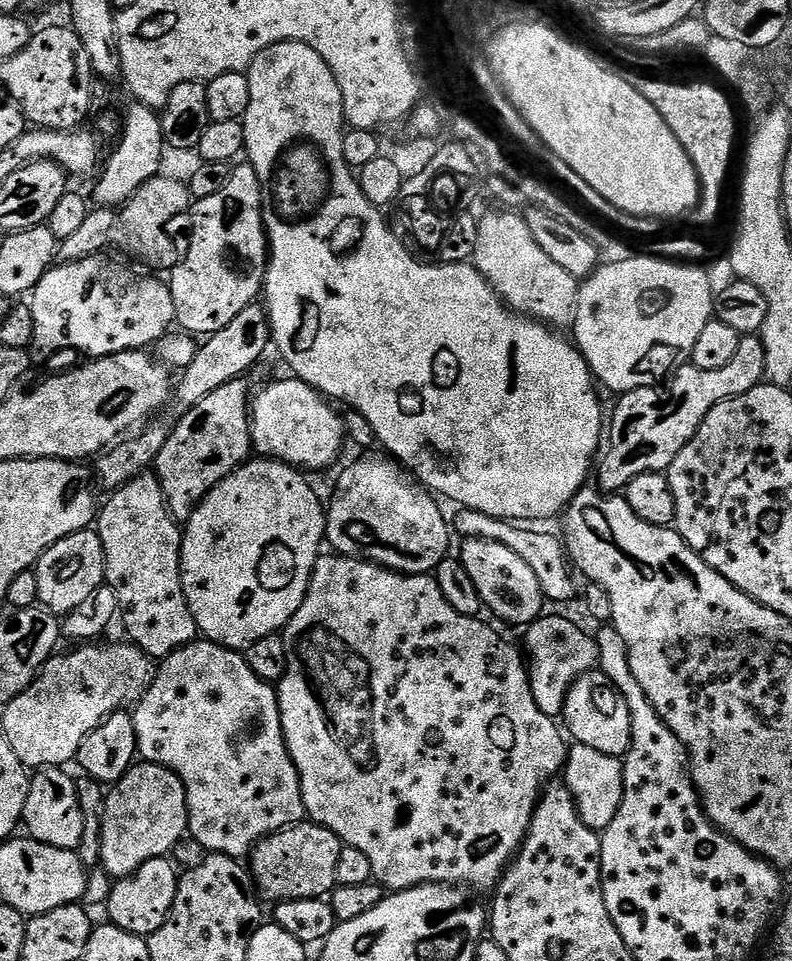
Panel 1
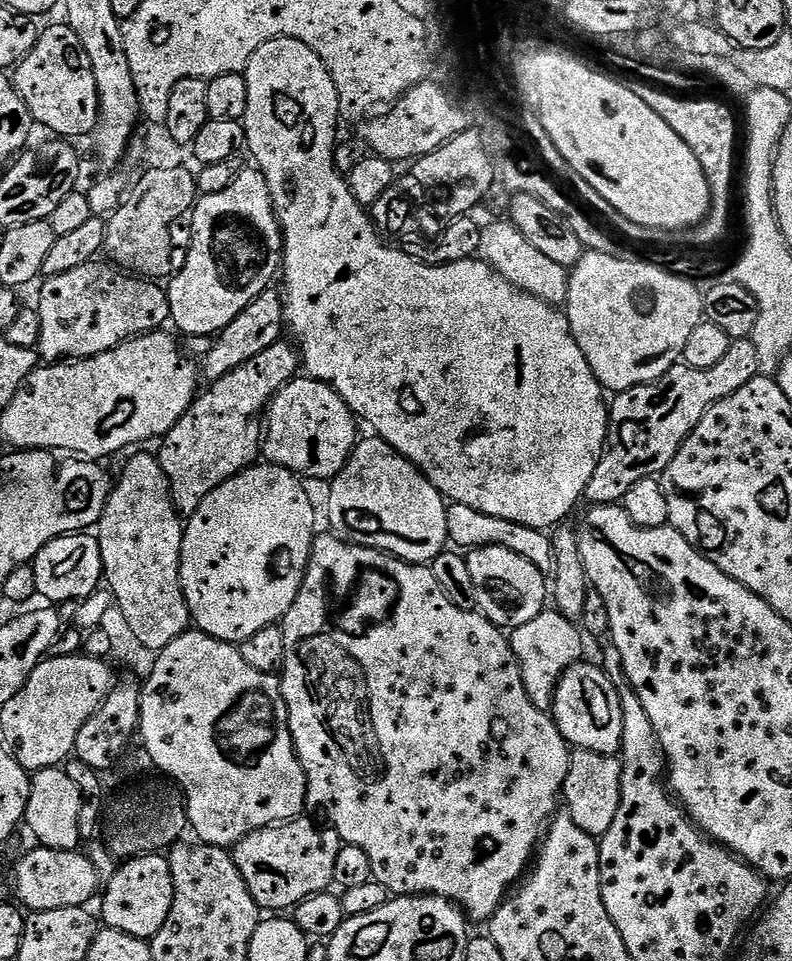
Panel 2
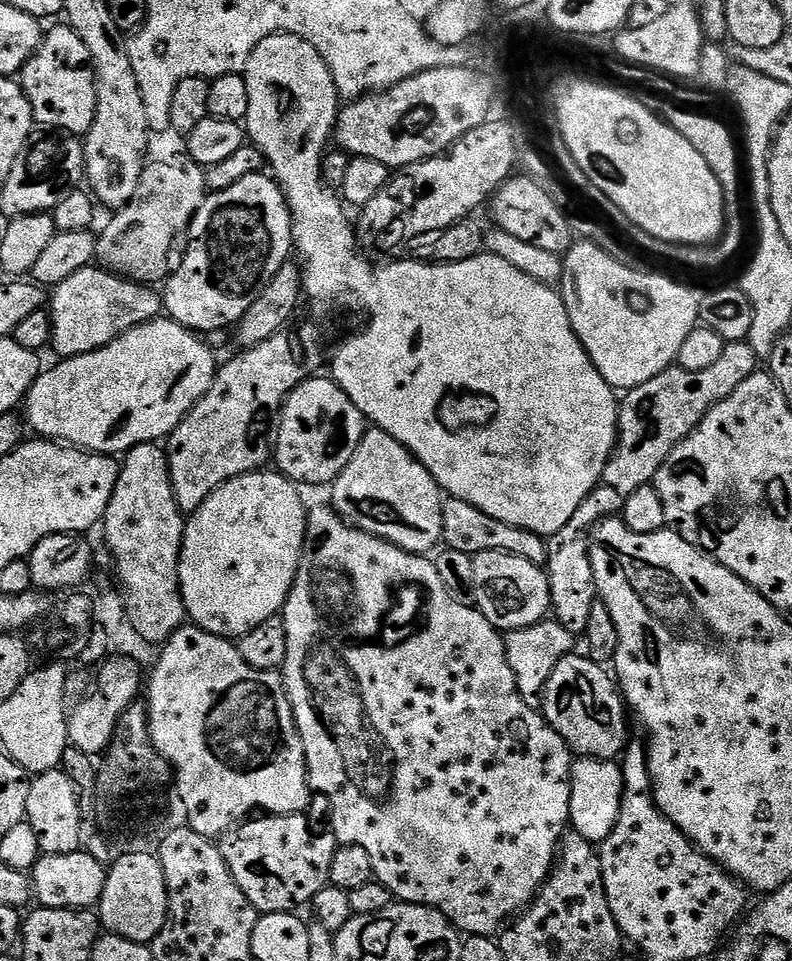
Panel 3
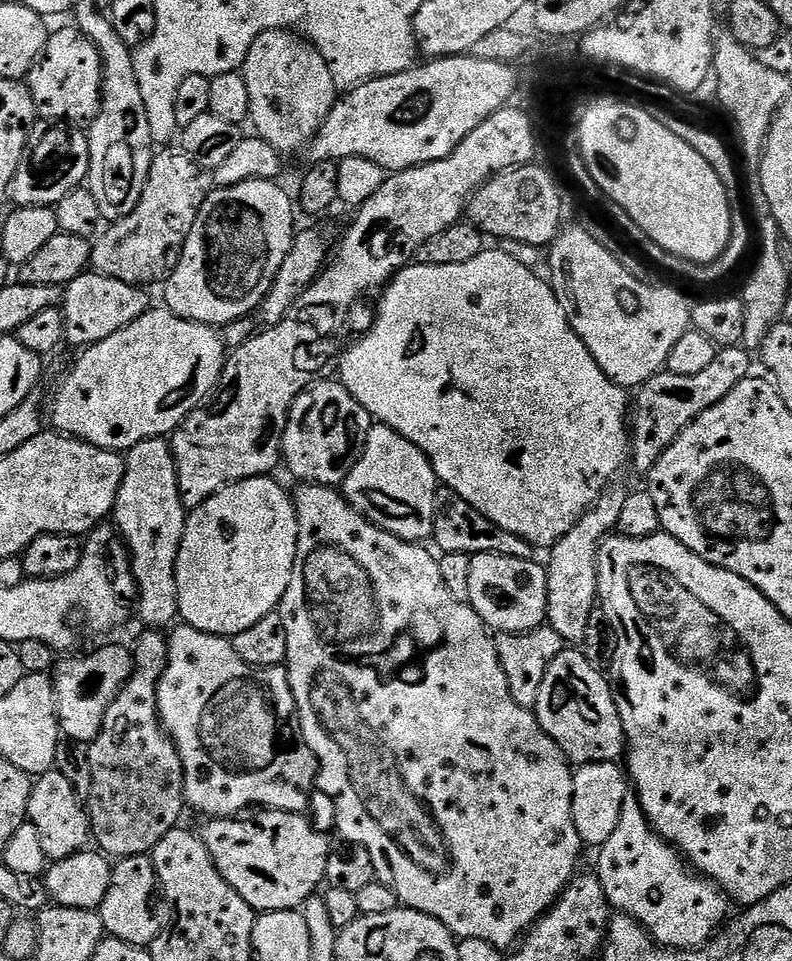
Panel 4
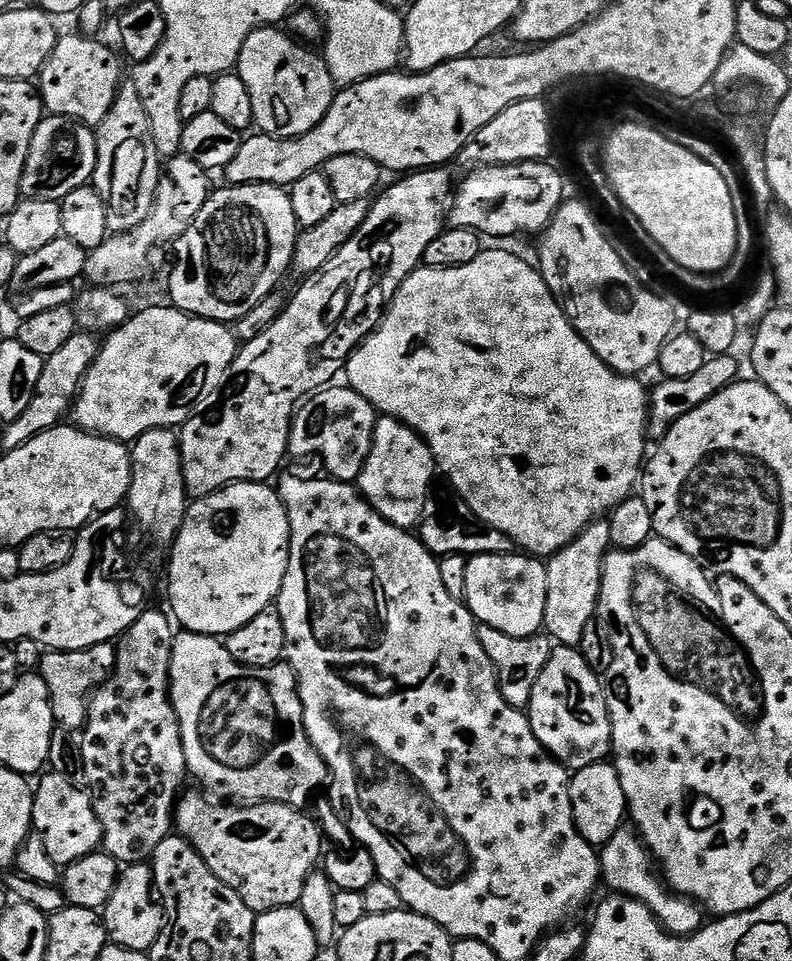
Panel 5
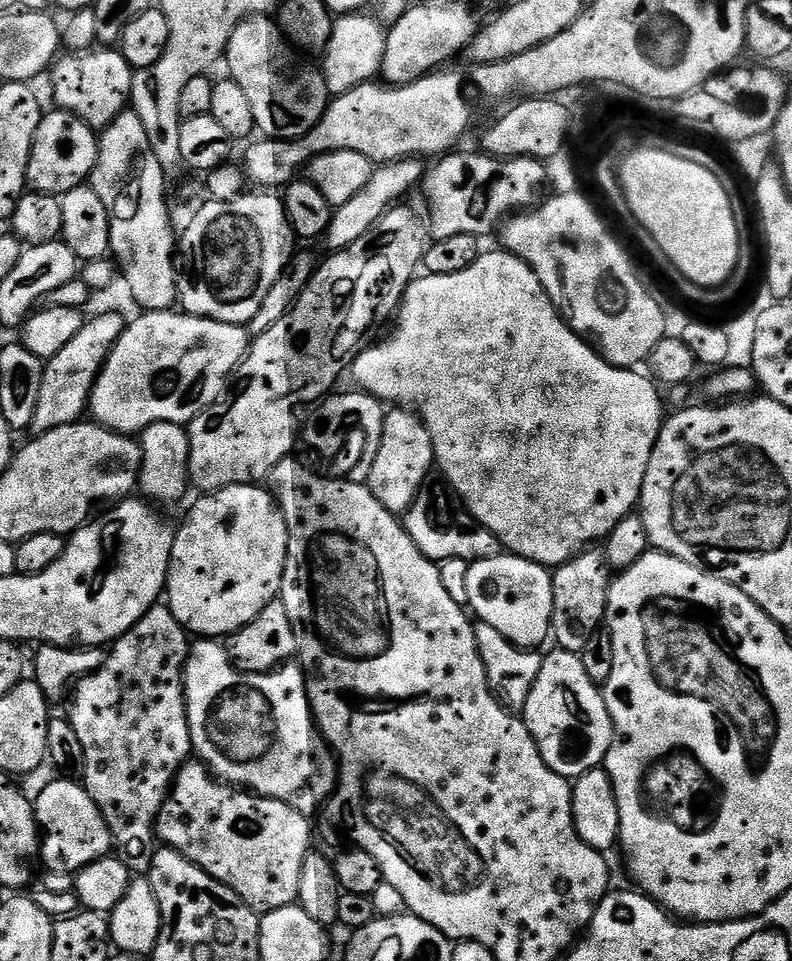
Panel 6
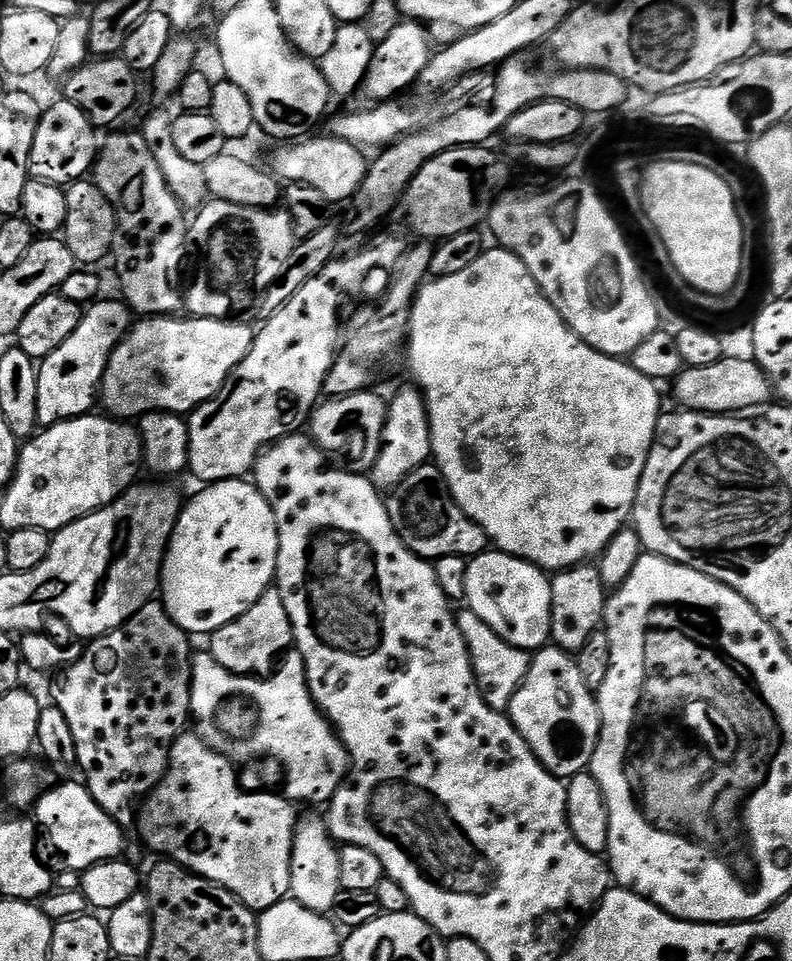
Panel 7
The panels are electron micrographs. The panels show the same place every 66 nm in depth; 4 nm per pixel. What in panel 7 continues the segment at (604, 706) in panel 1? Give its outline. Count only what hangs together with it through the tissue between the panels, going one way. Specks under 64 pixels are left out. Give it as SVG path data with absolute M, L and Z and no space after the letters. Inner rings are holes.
M555 646L539 649L506 715L542 766L556 776L571 778L591 765L600 740L600 706L569 653Z

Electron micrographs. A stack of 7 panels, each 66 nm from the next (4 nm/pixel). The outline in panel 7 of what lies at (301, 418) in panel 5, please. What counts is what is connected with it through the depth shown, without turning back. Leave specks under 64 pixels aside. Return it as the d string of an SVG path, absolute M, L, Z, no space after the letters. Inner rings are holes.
M365 390L349 396L325 399L310 416L310 435L321 453L328 455L329 452L330 455L344 460L343 467L349 472L371 473L380 453L380 439L388 417L388 406L385 397L382 398L372 391Z

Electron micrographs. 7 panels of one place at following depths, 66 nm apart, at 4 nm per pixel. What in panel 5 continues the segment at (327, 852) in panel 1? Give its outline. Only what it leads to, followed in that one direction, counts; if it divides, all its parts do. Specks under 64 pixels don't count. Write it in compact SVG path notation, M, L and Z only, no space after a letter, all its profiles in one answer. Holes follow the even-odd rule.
M199 791L187 792L176 801L174 828L190 842L190 846L198 852L206 866L210 866L212 873L226 882L226 886L230 886L230 890L234 890L234 894L238 894L238 898L242 898L242 902L246 902L246 906L250 906L250 910L257 914L272 912L276 908L291 909L299 905L306 882L317 871L322 860L320 832L316 829L315 822L304 816L308 814L289 804L252 802L247 806L233 806L228 802L213 802Z

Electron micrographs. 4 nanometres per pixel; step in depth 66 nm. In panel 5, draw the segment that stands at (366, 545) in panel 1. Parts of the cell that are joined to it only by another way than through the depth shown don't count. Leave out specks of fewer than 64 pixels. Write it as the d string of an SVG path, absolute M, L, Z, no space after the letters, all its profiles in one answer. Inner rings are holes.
M381 415L376 421L372 449L360 471L358 491L365 502L394 526L412 530L424 518L429 507L428 491L432 475L438 469L425 440L410 426L392 416Z

